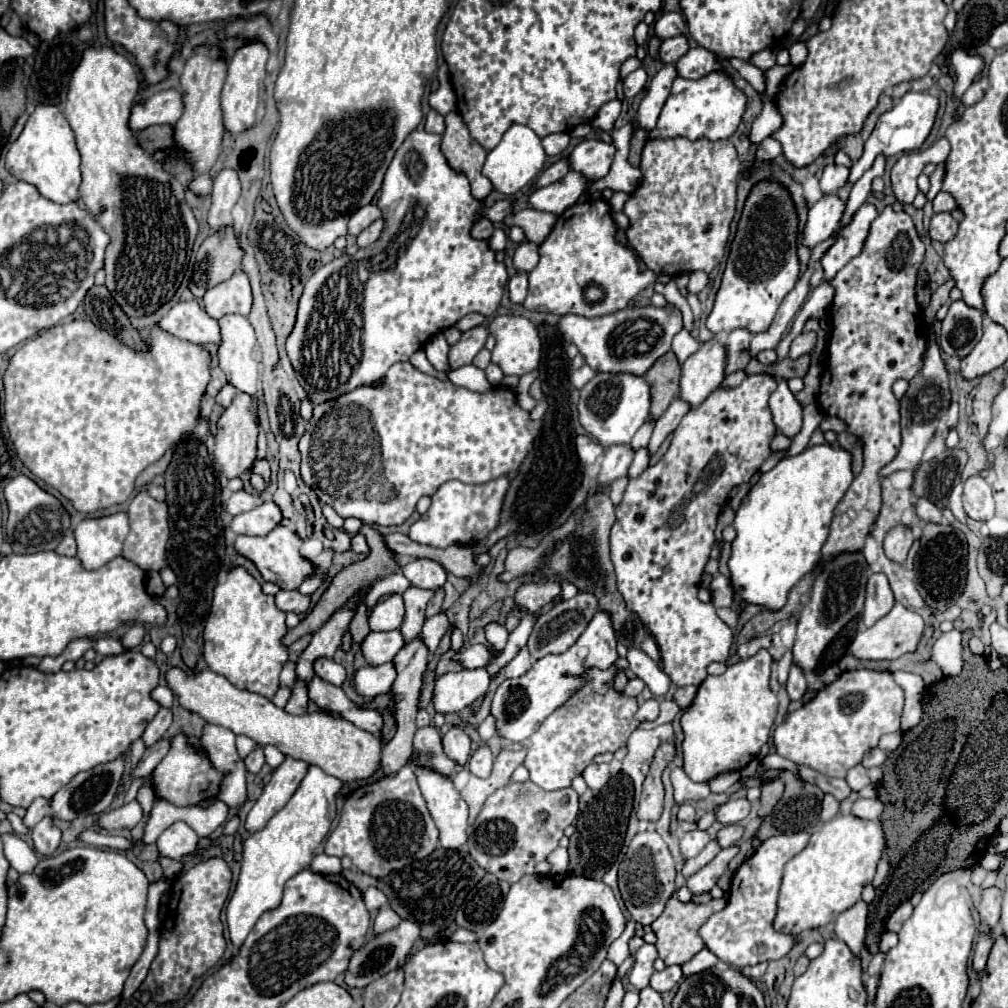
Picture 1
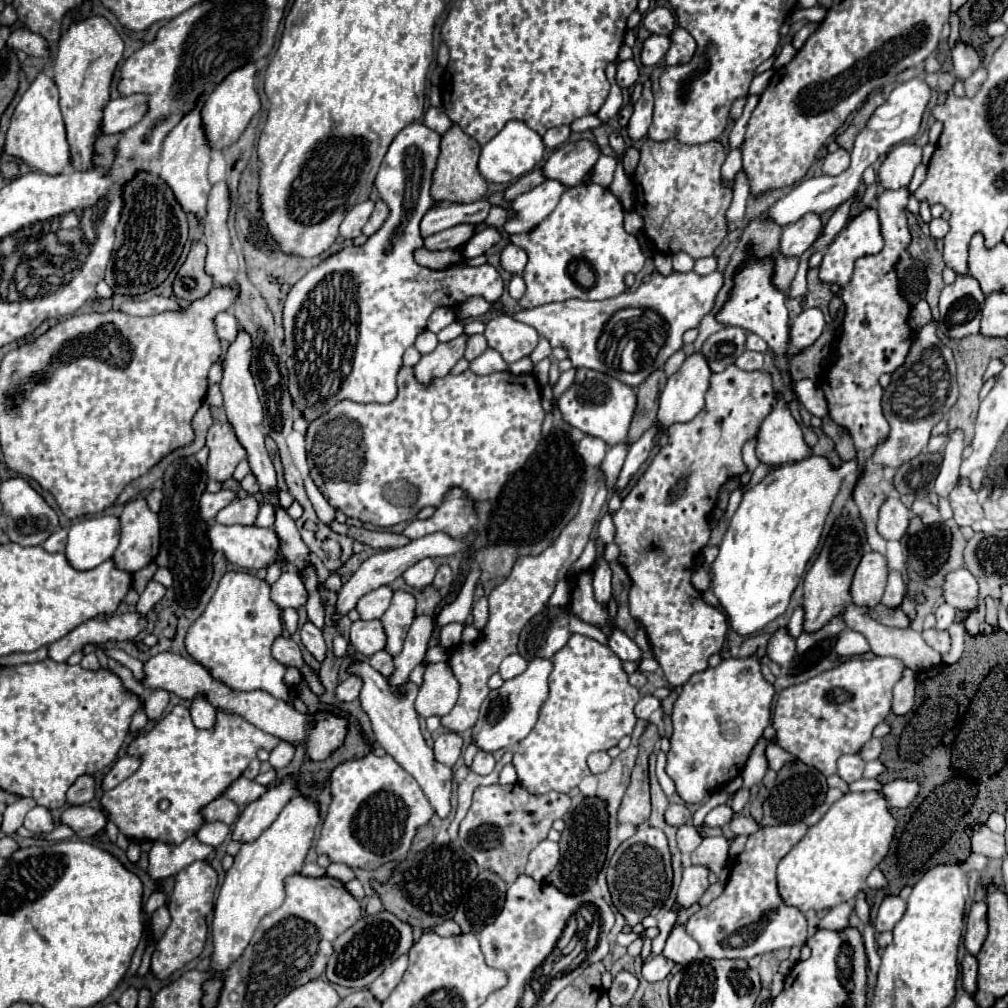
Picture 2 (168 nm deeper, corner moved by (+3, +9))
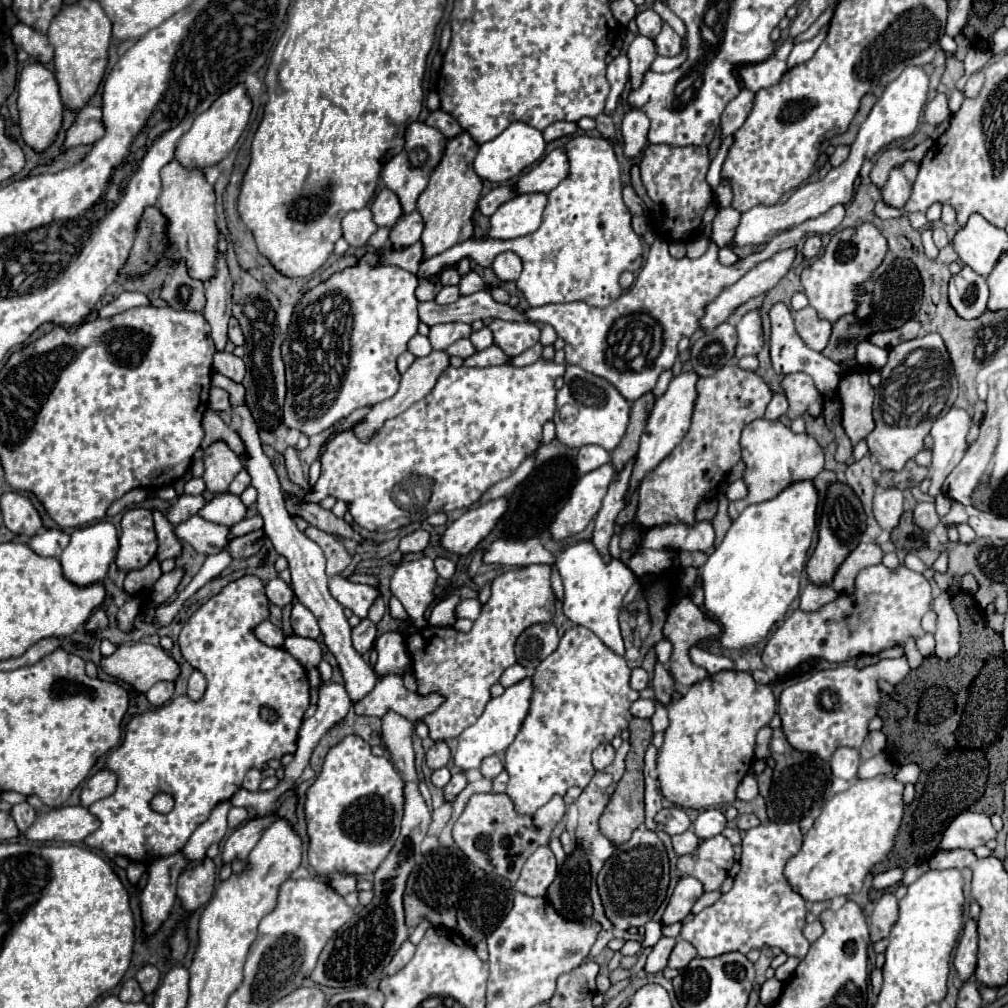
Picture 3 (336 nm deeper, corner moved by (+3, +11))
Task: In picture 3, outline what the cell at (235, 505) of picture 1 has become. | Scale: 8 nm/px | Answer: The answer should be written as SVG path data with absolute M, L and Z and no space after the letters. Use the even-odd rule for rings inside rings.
M180 495L176 503L170 505L170 509L166 511L166 519L172 525L178 525L182 521L186 521L188 517L196 515L198 509L202 509L202 505L206 503L206 499L202 495Z

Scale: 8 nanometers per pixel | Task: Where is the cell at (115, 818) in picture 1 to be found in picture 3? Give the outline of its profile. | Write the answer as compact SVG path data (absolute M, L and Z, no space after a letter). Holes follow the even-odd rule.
M60 807L36 817L36 821L22 831L28 841L66 841L80 843L86 835L96 831L100 821L84 807Z

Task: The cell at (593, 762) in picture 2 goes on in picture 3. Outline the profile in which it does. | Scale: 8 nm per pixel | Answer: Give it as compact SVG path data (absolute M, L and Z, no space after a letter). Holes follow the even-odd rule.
M602 743L598 749L592 753L592 765L596 771L602 771L614 761L614 747L610 743Z

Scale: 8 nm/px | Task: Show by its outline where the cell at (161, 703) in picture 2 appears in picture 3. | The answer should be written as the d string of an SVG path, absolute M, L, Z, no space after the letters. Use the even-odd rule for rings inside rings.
M158 681L148 693L148 701L154 705L154 707L162 707L166 701L170 701L174 693L174 681Z

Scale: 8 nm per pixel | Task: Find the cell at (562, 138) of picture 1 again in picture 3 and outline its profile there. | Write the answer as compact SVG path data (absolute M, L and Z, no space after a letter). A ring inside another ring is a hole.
M556 121L550 127L546 127L544 131L544 141L554 141L566 135L572 135L578 131L578 123L570 123L570 121Z

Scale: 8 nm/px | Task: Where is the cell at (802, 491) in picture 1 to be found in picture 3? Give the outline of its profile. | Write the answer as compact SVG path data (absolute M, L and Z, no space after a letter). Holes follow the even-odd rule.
M800 481L784 489L776 499L756 503L746 507L736 521L732 521L720 547L708 557L706 565L700 569L702 589L704 589L704 609L720 623L720 647L722 649L744 649L760 643L778 623L784 619L790 603L800 591L800 575L804 569L804 559L812 543L812 533L816 529L816 505L818 491L812 481Z

